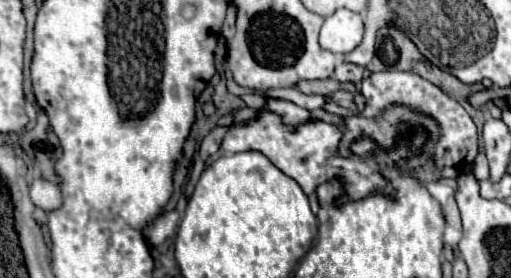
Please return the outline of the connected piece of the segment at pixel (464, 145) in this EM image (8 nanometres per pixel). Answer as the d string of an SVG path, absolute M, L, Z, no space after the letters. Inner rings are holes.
M387 70L387 72L375 72L369 78L365 78L363 86L361 86L361 94L365 96L367 106L373 114L381 114L383 110L387 110L393 104L403 104L403 106L409 106L413 112L431 116L439 124L441 138L435 144L433 164L437 166L441 176L457 178L471 170L471 164L477 156L477 128L475 128L471 116L467 114L467 110L457 100L453 100L449 94L445 94L441 88L437 88L431 82L427 82L415 74L409 74L409 72Z

